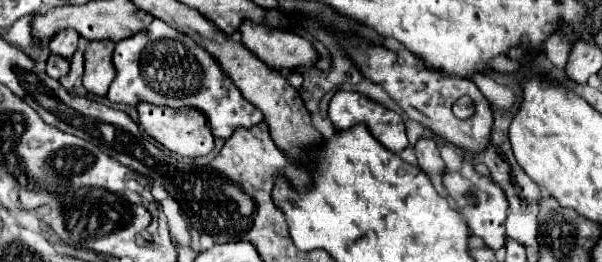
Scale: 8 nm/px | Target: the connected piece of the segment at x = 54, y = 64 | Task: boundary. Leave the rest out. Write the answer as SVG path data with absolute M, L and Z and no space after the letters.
M51 54L49 60L47 60L47 74L51 78L55 78L55 80L59 80L61 76L65 76L69 72L69 68L71 68L69 60L67 58L61 58L57 54Z

